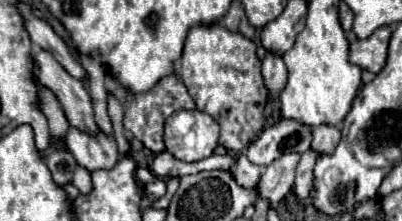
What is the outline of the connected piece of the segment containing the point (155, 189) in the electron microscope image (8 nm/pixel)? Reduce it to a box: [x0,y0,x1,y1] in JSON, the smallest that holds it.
[143,179,165,201]

